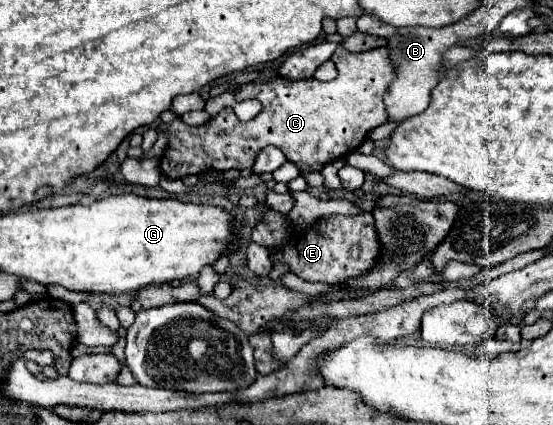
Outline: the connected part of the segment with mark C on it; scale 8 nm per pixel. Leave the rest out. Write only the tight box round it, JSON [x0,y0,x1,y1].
[159,46,393,180]

